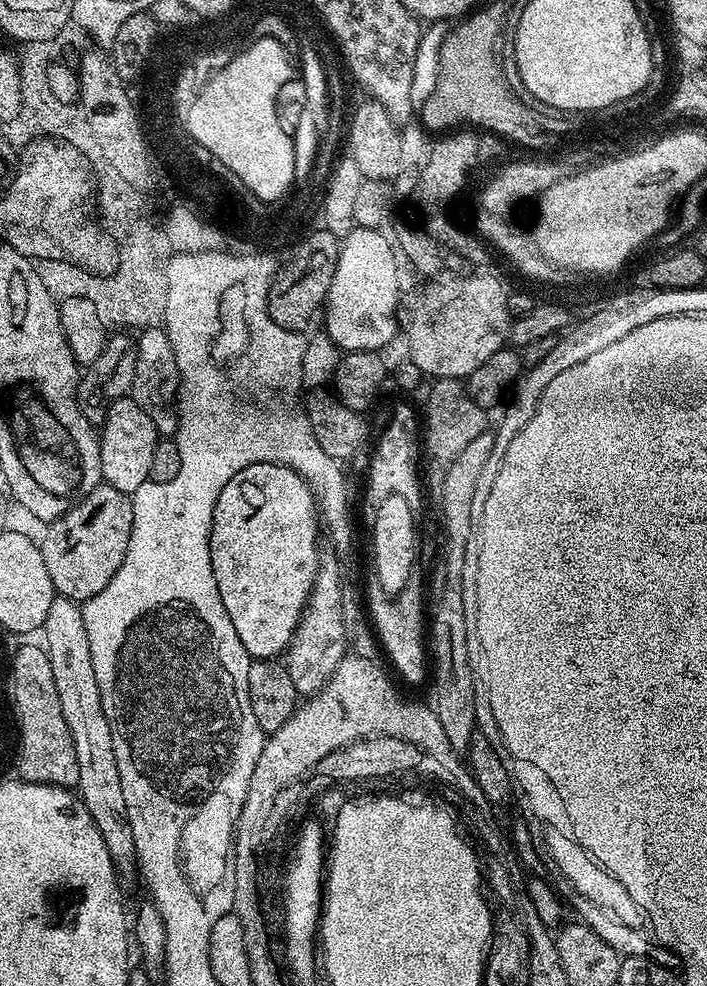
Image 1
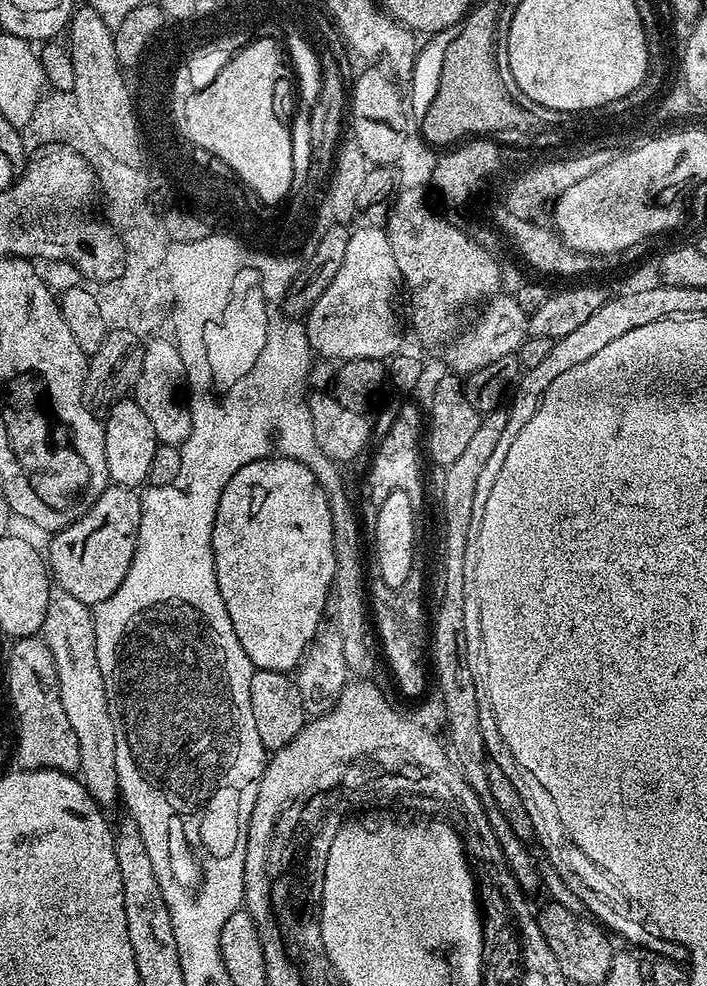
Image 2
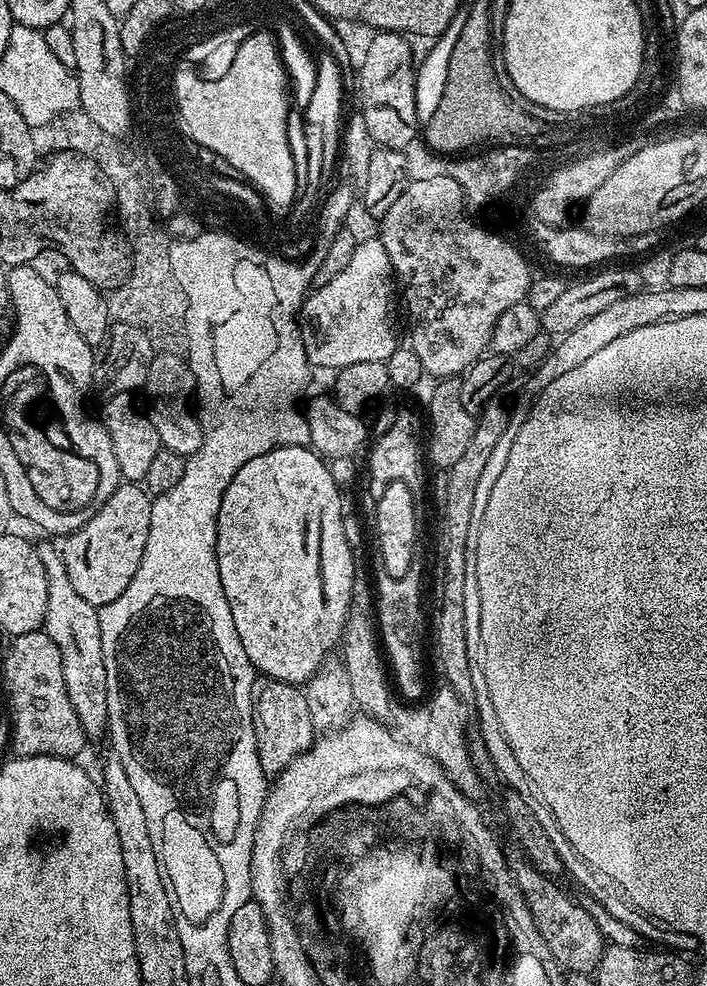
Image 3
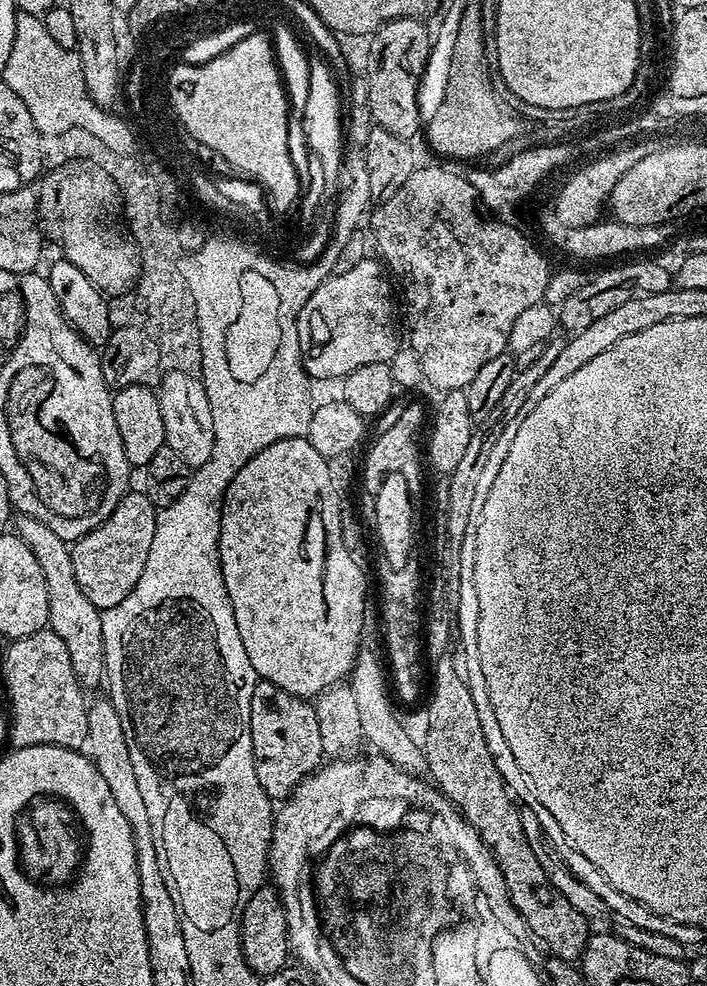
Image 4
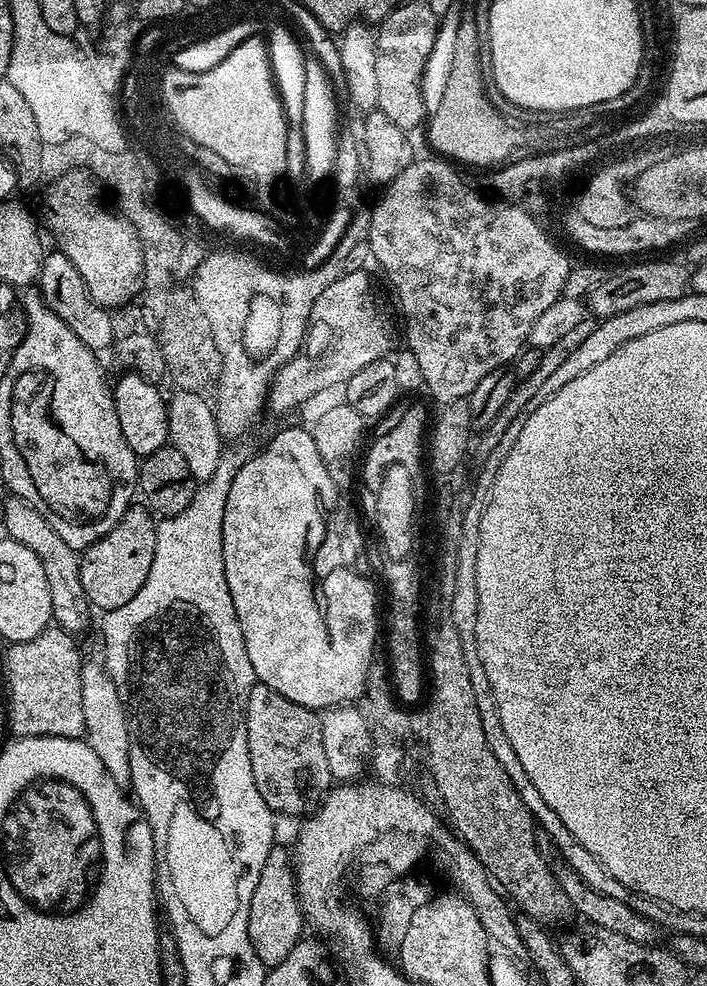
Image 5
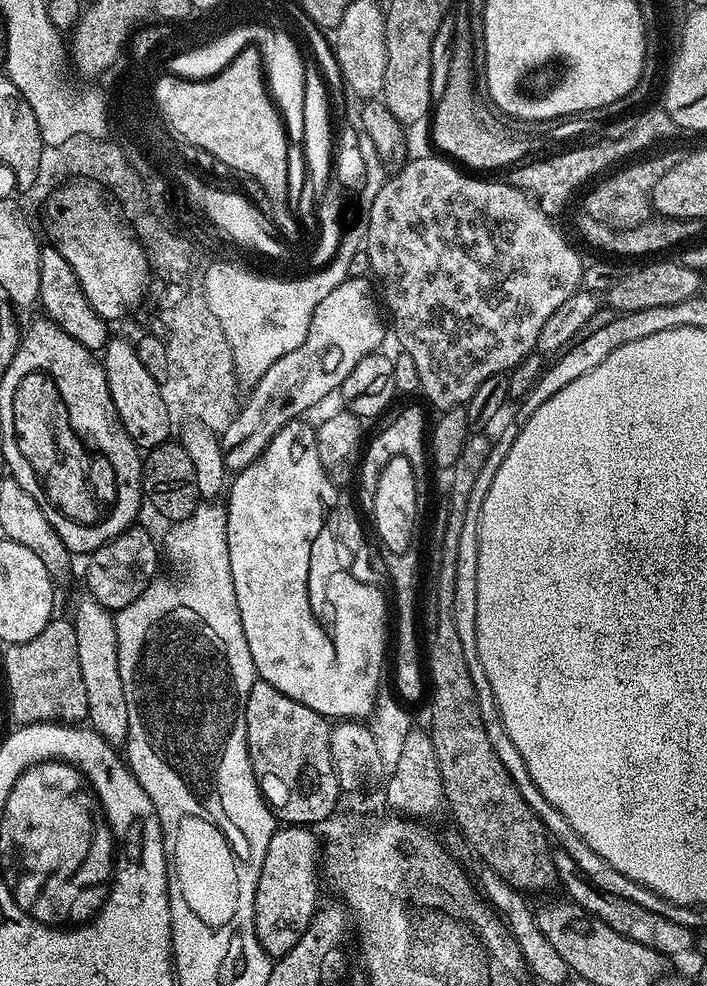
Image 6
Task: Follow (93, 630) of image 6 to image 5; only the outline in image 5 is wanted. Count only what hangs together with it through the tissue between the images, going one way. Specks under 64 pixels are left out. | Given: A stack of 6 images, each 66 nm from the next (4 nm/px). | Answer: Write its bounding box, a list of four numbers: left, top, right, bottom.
[82,659,131,786]

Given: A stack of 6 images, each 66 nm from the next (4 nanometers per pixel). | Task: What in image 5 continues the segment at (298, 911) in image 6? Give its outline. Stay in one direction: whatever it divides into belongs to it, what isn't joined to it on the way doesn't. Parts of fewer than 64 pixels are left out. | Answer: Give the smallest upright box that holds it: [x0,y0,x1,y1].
[248,846,304,969]

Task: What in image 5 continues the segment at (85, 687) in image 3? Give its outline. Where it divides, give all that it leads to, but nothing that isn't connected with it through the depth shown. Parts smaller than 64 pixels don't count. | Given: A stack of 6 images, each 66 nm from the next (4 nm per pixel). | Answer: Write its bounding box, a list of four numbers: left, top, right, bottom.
[4,495,94,634]

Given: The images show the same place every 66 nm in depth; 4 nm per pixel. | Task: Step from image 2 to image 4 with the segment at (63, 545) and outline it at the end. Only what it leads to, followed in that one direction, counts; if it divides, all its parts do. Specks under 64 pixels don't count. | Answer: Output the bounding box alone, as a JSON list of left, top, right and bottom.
[71,491,157,611]

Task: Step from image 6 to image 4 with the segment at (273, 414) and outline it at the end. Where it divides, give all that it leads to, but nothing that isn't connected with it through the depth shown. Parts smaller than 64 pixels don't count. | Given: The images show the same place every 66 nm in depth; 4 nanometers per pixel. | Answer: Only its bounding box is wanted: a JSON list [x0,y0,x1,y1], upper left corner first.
[296,258,400,380]

